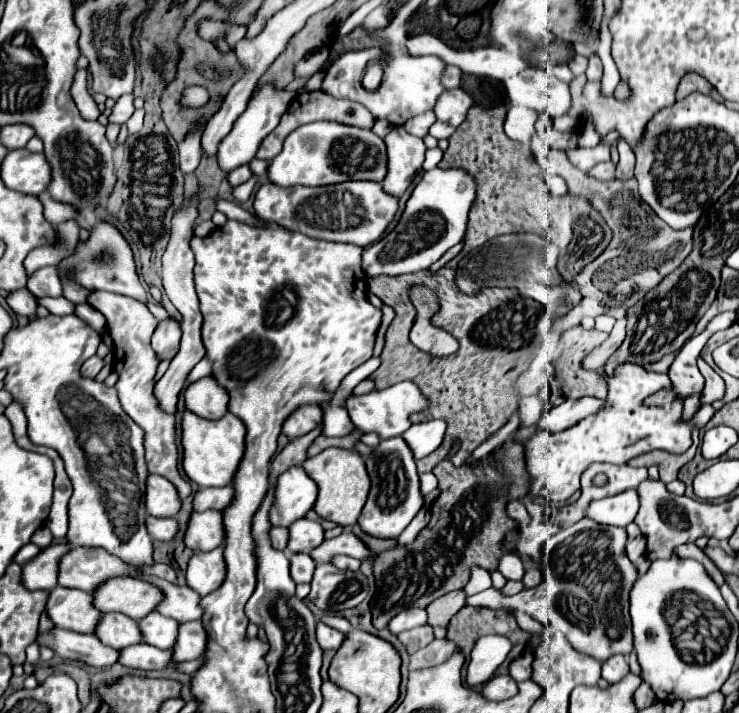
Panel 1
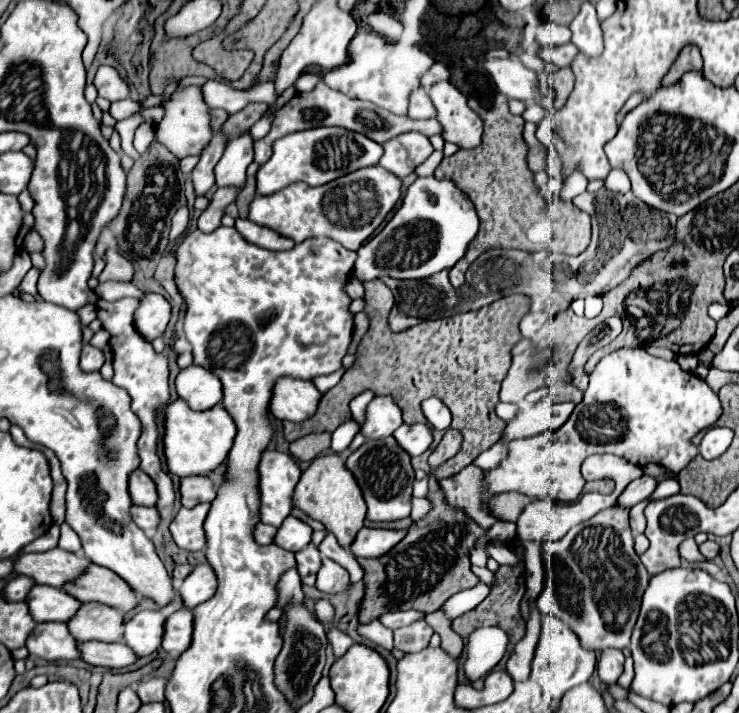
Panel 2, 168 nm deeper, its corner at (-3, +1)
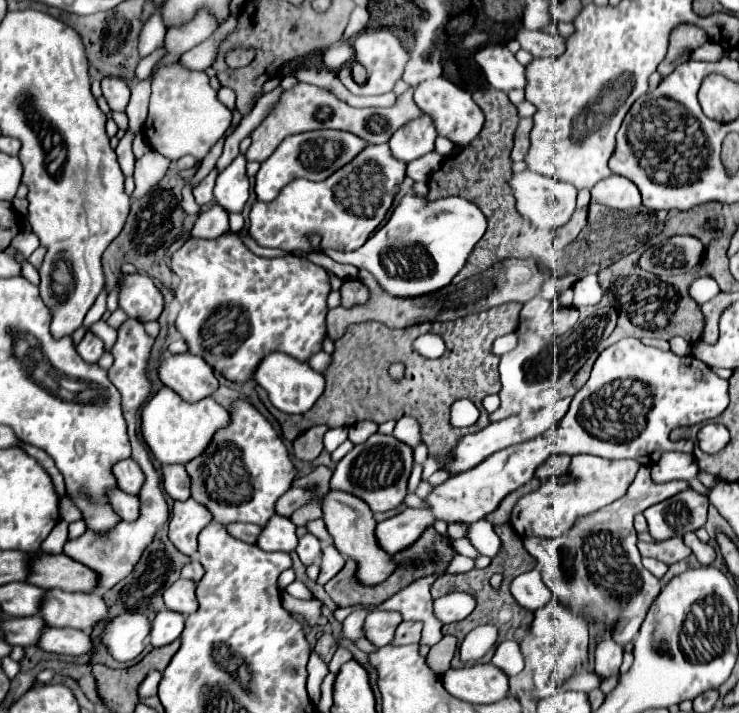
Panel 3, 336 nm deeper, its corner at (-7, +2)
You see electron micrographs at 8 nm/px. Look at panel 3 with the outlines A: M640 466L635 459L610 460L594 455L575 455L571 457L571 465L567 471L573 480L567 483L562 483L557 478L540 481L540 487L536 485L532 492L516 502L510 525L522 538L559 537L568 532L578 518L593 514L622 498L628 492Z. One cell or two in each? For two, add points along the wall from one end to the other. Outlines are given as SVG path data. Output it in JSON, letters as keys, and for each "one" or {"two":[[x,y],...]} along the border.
{"A":"one"}

